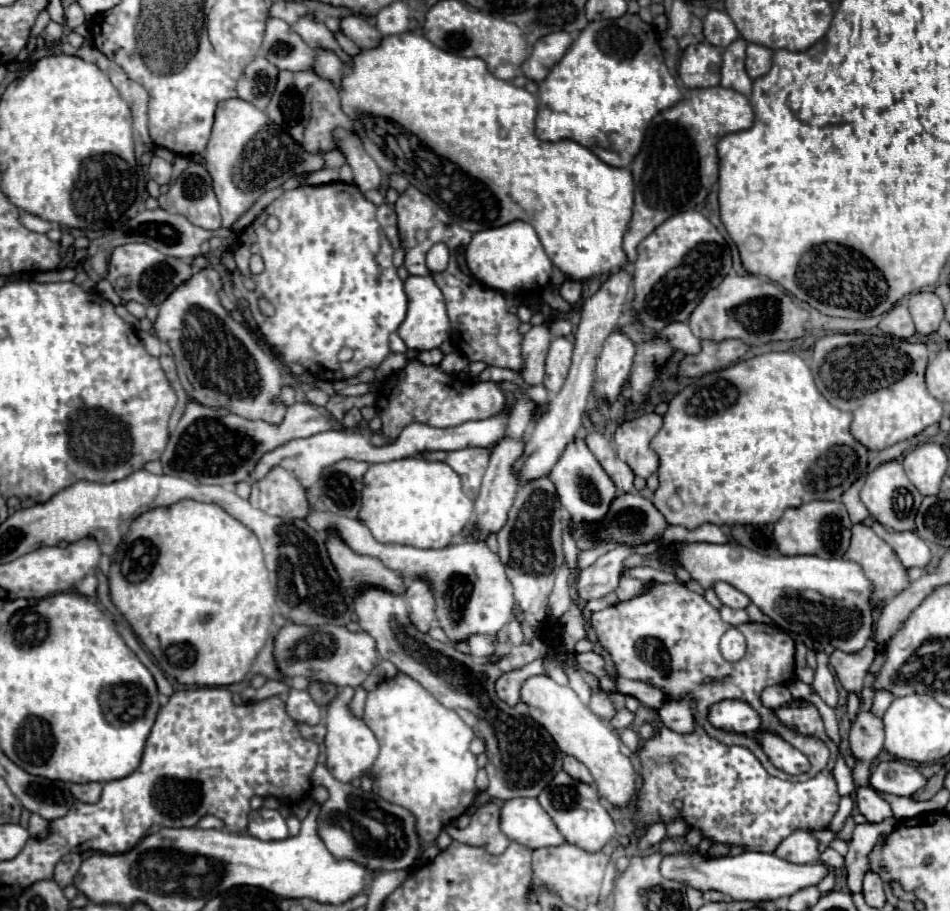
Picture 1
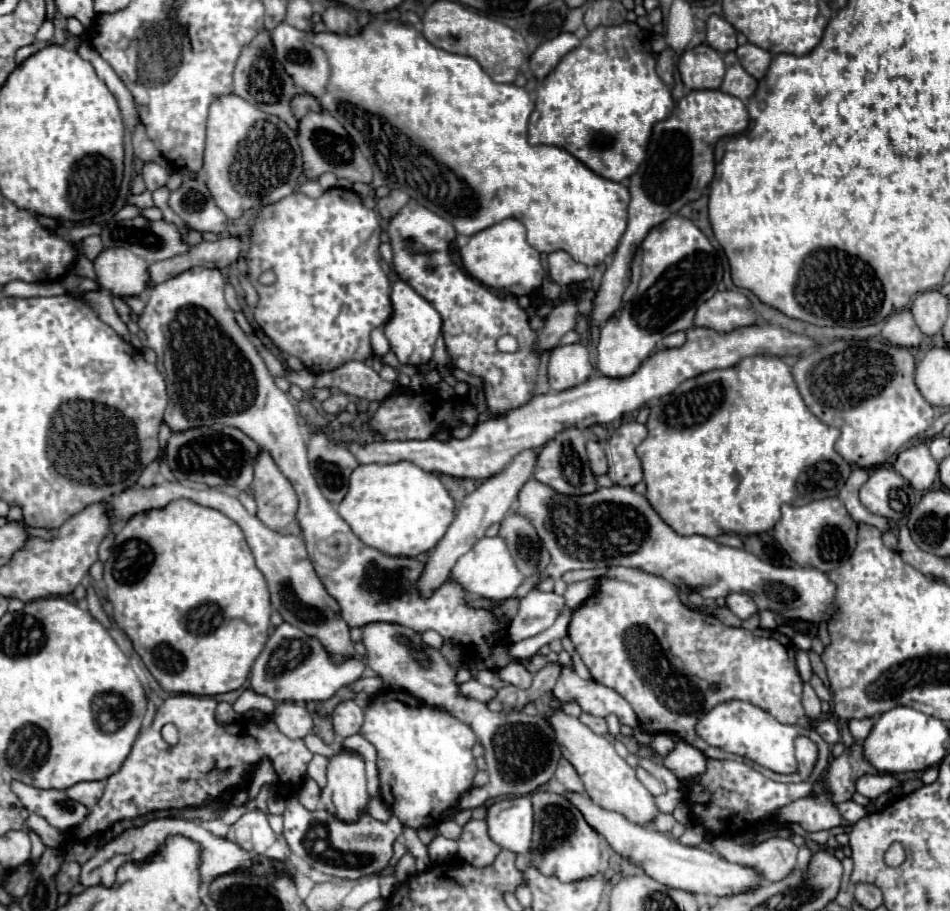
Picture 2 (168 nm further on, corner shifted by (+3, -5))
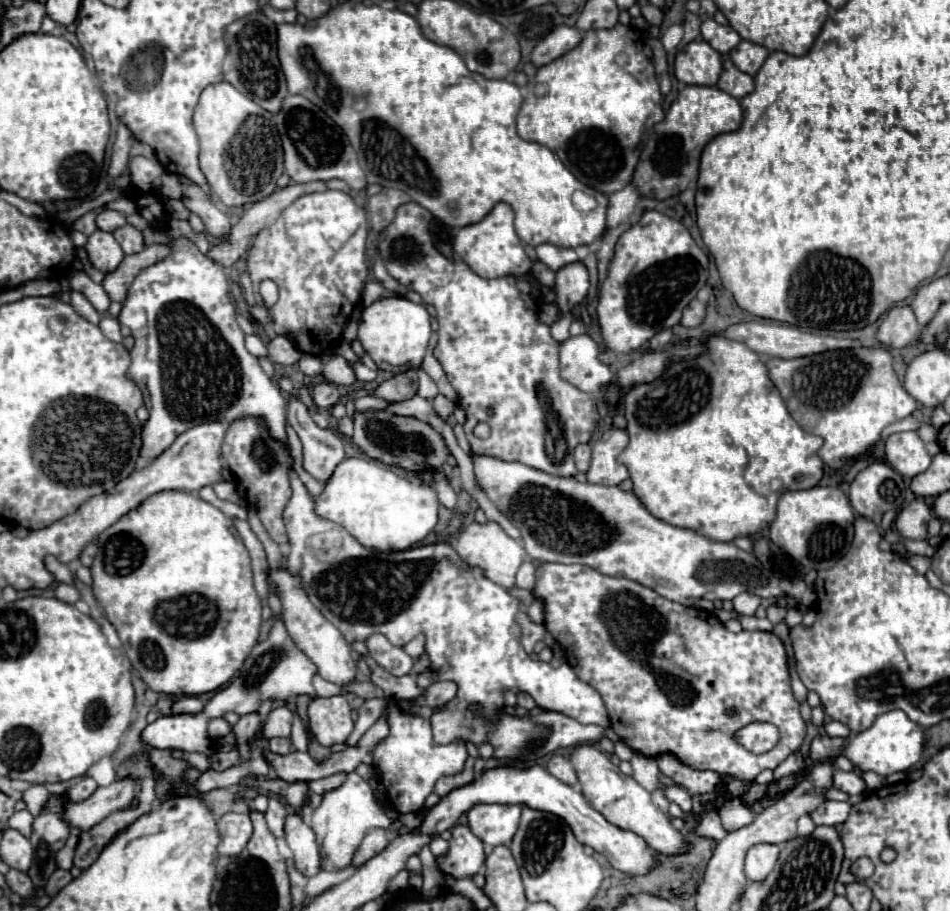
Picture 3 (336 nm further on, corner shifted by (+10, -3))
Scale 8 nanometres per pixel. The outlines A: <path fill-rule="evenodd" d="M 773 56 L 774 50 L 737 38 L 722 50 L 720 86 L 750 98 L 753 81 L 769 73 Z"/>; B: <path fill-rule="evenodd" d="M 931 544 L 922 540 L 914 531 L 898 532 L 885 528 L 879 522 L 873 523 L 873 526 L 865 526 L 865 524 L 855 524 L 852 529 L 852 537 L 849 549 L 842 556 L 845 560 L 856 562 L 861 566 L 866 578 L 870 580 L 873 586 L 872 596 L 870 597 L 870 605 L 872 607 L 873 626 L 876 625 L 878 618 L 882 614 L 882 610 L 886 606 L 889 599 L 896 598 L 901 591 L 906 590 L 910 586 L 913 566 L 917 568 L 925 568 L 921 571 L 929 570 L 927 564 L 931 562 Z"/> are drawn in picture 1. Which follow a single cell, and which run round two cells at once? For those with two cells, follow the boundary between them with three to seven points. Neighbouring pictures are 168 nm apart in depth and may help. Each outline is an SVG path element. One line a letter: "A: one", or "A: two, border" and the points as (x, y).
A: two, border (748, 43), (745, 48), (744, 68), (753, 80)
B: two, border (872, 527), (892, 547), (900, 561), (910, 570)

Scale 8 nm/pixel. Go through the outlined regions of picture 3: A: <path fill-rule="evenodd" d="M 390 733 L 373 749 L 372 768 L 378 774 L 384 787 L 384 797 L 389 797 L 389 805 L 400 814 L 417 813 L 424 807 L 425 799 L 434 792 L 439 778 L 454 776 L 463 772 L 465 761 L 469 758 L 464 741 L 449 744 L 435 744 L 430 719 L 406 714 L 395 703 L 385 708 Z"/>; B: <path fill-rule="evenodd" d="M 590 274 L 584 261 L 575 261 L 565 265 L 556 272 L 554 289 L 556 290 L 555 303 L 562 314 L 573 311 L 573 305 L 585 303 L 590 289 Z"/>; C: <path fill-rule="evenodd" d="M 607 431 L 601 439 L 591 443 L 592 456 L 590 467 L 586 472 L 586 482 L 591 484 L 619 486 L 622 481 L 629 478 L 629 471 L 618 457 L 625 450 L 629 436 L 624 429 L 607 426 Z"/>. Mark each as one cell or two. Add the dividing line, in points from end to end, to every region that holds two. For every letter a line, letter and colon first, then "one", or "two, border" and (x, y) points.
A: one
B: one
C: one

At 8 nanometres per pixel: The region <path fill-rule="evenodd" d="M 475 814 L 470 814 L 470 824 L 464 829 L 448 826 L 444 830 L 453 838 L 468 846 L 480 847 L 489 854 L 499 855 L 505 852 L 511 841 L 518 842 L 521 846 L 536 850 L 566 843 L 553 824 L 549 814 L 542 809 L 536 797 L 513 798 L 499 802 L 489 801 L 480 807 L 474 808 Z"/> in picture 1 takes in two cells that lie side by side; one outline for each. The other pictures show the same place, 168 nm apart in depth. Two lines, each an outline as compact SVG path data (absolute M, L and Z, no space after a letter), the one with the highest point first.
M536 797L513 798L500 803L499 827L501 833L509 838L509 841L518 842L521 846L536 850L551 846L559 846L566 843L557 828L553 824L549 814L542 809Z
M489 801L480 807L474 808L475 814L470 814L470 824L464 829L456 826L448 826L444 830L453 838L452 840L462 842L468 846L480 847L487 850L489 854L499 855L505 852L511 841L501 833L499 827L500 804Z

